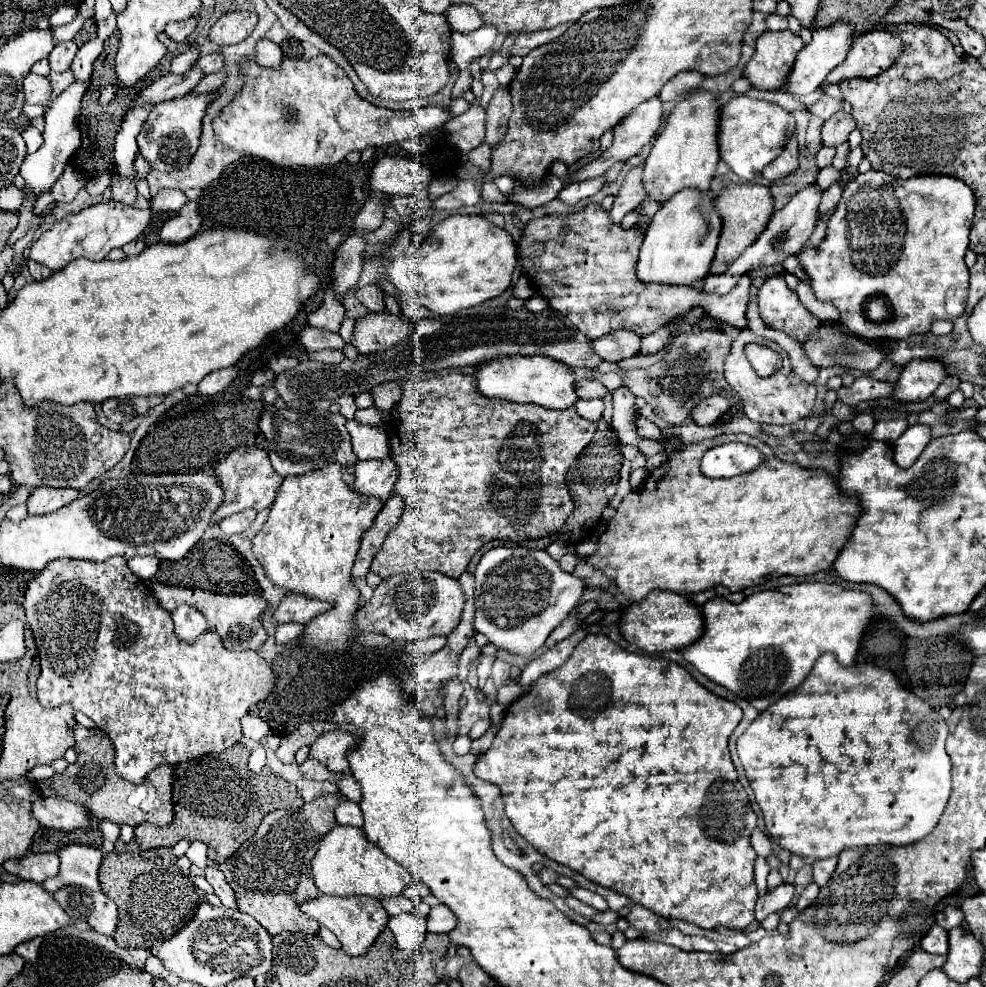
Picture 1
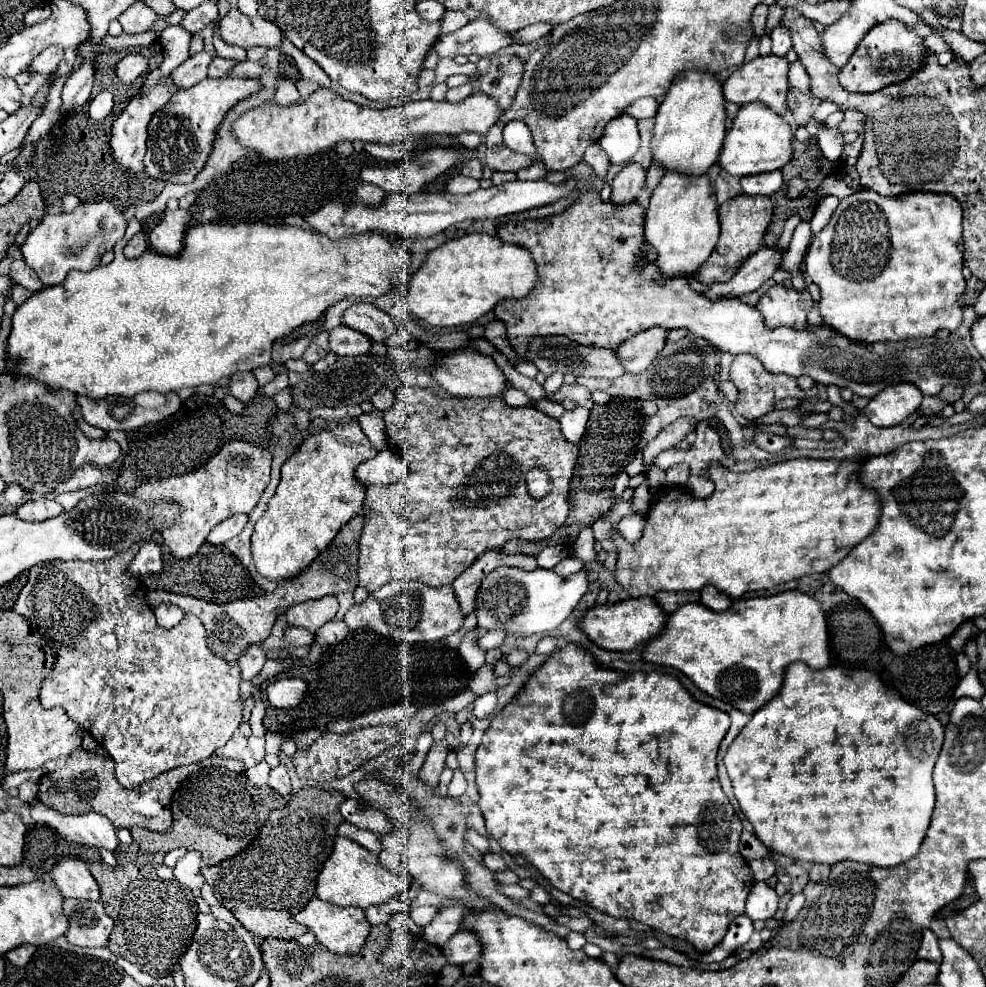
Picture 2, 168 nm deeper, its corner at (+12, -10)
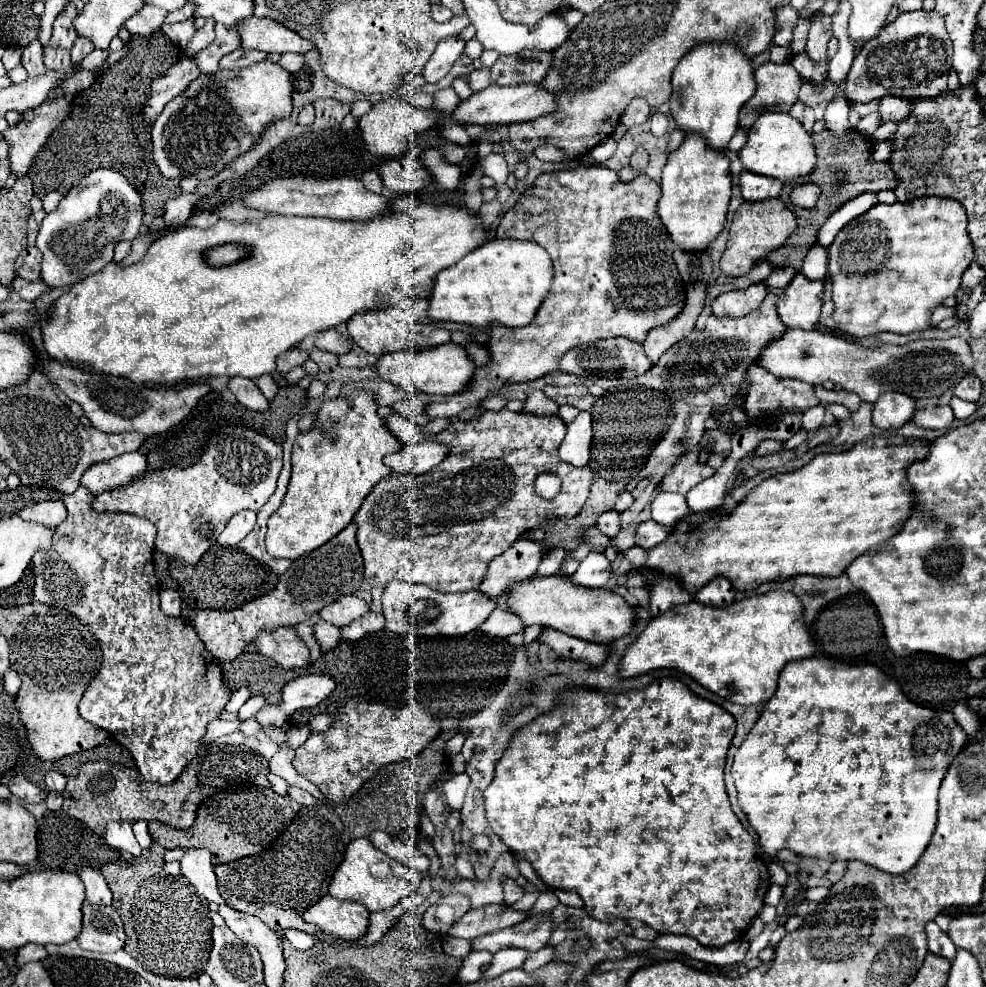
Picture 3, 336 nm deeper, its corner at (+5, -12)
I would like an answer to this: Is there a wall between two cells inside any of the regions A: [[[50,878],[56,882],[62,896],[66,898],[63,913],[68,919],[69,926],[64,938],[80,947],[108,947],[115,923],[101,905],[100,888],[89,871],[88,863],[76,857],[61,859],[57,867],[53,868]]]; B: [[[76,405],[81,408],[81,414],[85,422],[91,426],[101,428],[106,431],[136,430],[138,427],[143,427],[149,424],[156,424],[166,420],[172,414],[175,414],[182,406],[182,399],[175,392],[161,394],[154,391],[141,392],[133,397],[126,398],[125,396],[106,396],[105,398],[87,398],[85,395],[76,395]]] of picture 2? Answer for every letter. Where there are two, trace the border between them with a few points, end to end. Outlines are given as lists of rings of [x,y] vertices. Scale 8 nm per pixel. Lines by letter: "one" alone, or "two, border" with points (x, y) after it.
A: two, border (66, 899), (76, 898), (99, 901)
B: one

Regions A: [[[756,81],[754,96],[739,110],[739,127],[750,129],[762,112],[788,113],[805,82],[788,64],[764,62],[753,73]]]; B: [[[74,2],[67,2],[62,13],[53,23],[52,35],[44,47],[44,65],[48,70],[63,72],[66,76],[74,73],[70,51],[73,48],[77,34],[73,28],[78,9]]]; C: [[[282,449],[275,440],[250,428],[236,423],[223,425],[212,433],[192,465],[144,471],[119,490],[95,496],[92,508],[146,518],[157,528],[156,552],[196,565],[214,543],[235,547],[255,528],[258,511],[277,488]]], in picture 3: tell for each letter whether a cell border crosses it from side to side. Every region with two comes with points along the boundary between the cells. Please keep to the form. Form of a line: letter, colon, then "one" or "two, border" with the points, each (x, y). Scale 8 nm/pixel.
A: one
B: two, border (68, 50), (48, 47), (44, 51)
C: two, border (256, 513), (252, 509), (243, 509), (237, 512), (224, 525), (216, 538), (217, 542)

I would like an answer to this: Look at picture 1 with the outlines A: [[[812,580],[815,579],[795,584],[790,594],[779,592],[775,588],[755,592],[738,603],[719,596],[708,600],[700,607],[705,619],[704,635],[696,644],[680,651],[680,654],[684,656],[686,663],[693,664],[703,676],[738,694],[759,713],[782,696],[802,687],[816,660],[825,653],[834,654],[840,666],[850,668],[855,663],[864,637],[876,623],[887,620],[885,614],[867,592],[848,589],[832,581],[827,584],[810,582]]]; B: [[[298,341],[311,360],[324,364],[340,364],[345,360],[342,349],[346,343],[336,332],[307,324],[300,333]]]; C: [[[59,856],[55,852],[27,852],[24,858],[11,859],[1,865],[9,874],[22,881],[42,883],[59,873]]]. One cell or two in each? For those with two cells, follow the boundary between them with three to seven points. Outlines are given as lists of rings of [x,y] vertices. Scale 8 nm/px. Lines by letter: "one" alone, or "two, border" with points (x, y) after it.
A: one
B: two, border (341, 349), (326, 348), (308, 353)
C: one

